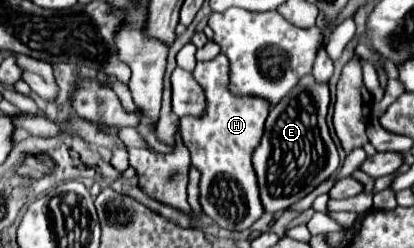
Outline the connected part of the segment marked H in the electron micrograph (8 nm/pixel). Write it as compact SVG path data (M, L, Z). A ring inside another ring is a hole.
M222 53L216 59L196 63L194 79L200 81L204 89L206 109L200 117L182 117L180 127L186 147L192 151L192 165L200 171L200 207L222 229L244 231L264 213L252 167L252 151L258 147L260 135L264 133L270 103L260 97L232 95L228 87L230 67Z

